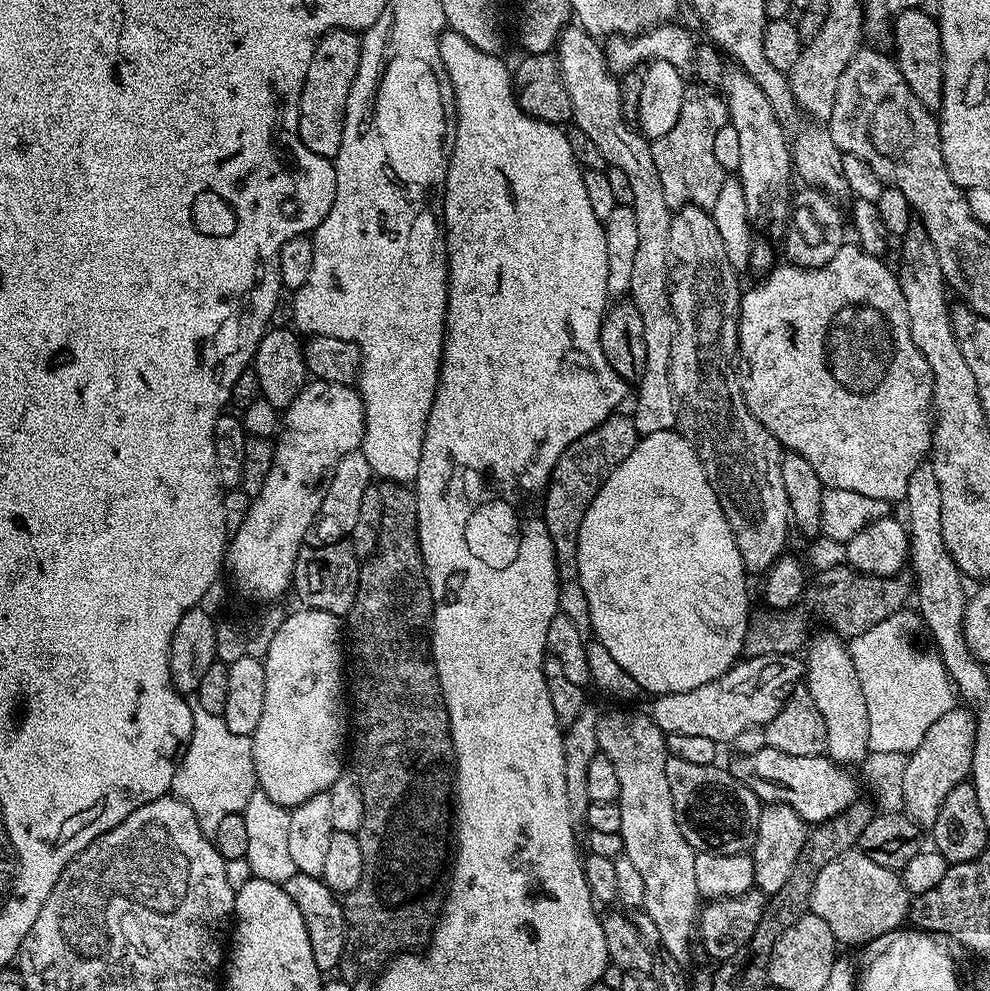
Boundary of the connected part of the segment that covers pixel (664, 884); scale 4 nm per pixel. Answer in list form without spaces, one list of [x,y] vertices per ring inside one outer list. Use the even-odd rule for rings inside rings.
[[[620,706],[616,708],[617,712],[608,712],[599,717],[597,722],[597,742],[599,744],[599,751],[602,751],[606,754],[606,758],[610,758],[610,762],[614,762],[614,771],[618,773],[618,786],[620,787],[620,799],[618,801],[620,809],[622,810],[622,826],[620,827],[620,837],[622,838],[622,842],[624,843],[624,850],[623,855],[628,856],[630,858],[630,862],[634,862],[634,866],[638,870],[638,875],[642,877],[642,882],[646,886],[646,898],[644,899],[644,907],[642,911],[646,914],[650,914],[650,918],[654,921],[654,926],[658,930],[658,938],[660,939],[659,947],[665,948],[667,952],[669,952],[676,961],[681,964],[681,966],[687,965],[688,955],[691,954],[692,948],[692,940],[694,944],[694,937],[697,935],[698,932],[698,913],[702,907],[702,897],[698,894],[698,886],[694,882],[694,858],[696,857],[697,851],[696,849],[690,846],[690,842],[686,842],[686,838],[682,838],[682,830],[678,830],[678,822],[674,818],[674,802],[670,802],[670,786],[666,783],[666,762],[668,761],[669,754],[668,754],[668,746],[666,743],[666,736],[665,733],[660,731],[660,728],[653,722],[651,715],[647,711],[644,712],[631,712],[633,710],[631,707],[628,706]]]

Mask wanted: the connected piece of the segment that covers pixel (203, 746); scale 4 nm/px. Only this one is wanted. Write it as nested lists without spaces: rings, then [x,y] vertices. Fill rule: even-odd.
[[[193,699],[191,705],[192,737],[186,754],[179,757],[170,792],[186,801],[202,830],[212,838],[218,830],[218,822],[226,818],[226,814],[243,813],[250,796],[258,789],[252,737],[234,734],[223,716],[202,710],[202,702]]]

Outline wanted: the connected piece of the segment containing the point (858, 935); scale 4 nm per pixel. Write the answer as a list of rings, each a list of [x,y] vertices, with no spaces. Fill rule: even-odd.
[[[859,850],[838,854],[838,858],[826,862],[826,866],[822,866],[822,874],[814,878],[810,912],[830,926],[834,938],[841,945],[860,944],[863,940],[876,940],[879,936],[884,938],[895,933],[901,927],[899,924],[908,920],[909,907],[910,893],[904,886],[901,873],[886,866],[878,866],[874,858]]]

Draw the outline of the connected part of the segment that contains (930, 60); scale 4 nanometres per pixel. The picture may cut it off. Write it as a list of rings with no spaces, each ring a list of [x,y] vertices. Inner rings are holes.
[[[923,7],[911,8],[895,13],[890,24],[891,39],[896,39],[894,59],[902,78],[906,78],[906,86],[934,114],[939,113],[944,97],[944,55],[942,54],[942,38],[937,17],[924,11]]]

